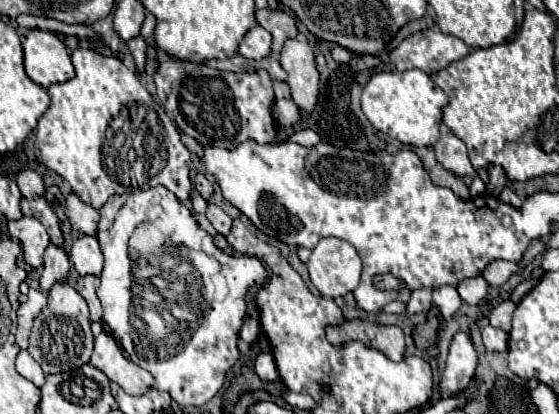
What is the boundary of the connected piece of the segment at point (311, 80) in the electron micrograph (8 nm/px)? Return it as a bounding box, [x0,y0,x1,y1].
[280,39,320,117]

